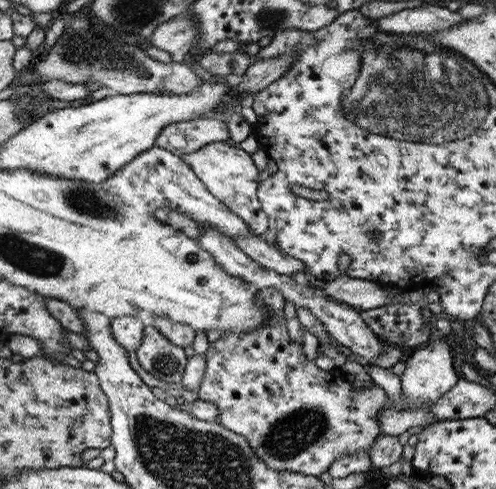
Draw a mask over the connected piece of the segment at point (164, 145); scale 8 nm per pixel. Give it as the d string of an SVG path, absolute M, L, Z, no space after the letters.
M205 117L163 126L157 132L154 146L179 157L195 152L210 142L225 142L227 138L226 121Z

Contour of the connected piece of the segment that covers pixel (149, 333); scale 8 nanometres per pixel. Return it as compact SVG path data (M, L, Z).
M145 323L141 342L134 352L141 368L153 378L180 382L187 360L183 348L171 344L151 323Z

